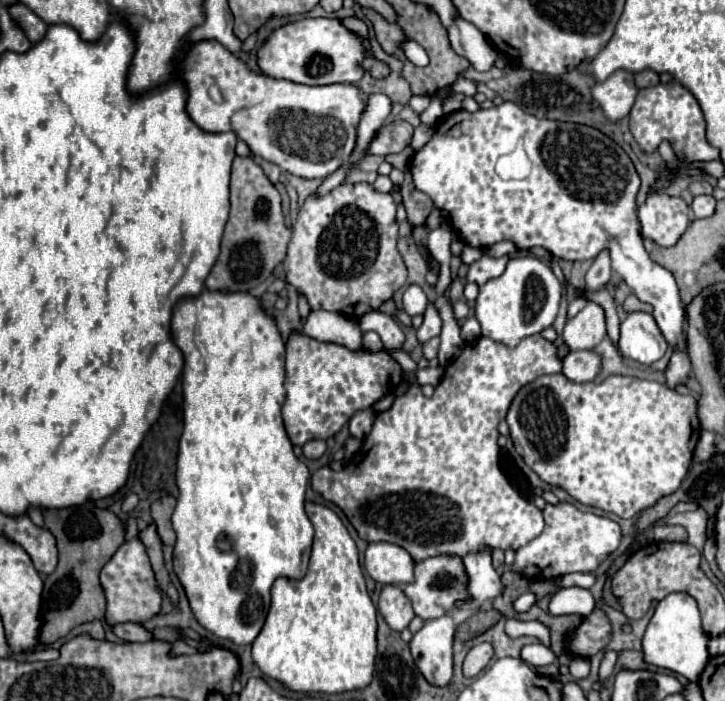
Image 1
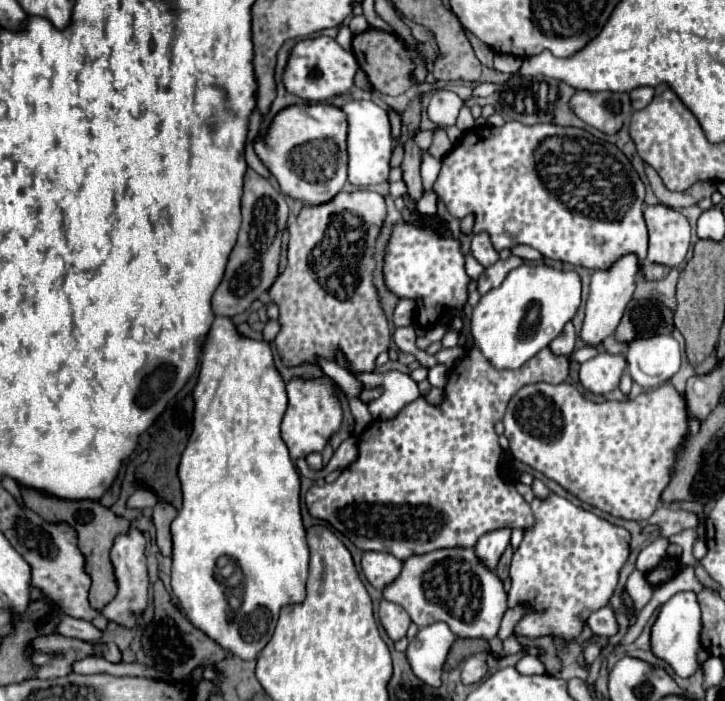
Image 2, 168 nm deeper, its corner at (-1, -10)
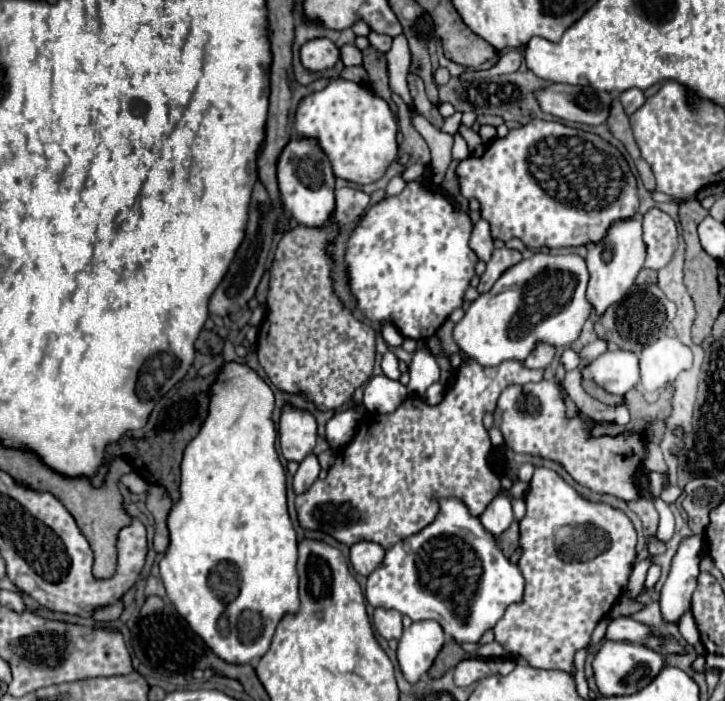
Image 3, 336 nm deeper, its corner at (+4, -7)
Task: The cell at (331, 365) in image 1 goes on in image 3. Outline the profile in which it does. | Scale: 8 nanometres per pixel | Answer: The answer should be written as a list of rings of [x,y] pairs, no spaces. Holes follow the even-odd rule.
[[[285,405],[279,421],[279,445],[281,455],[287,461],[303,461],[309,453],[313,453],[317,439],[317,421],[295,405]]]

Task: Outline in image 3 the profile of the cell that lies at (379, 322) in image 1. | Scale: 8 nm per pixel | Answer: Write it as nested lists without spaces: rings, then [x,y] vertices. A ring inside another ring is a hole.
[[[387,351],[383,355],[383,361],[381,361],[381,367],[383,367],[383,373],[389,377],[389,379],[399,379],[399,369],[397,369],[397,357],[393,355],[393,351]]]

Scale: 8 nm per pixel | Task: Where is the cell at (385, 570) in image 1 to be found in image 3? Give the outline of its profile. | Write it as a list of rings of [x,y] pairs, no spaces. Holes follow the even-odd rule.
[[[361,541],[361,543],[355,543],[351,547],[351,565],[353,569],[359,573],[359,575],[371,575],[375,569],[379,569],[383,565],[383,559],[385,559],[385,549],[377,543],[371,543],[371,541]]]

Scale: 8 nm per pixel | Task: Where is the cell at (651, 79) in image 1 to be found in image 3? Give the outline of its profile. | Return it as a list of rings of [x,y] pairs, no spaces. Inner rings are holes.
[[[627,89],[621,93],[621,103],[625,107],[625,113],[631,115],[645,103],[645,95],[641,89]]]

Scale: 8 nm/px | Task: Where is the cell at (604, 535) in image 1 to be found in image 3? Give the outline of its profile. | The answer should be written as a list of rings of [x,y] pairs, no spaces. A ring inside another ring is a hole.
[[[547,467],[535,469],[535,475],[529,483],[529,491],[525,495],[527,513],[523,521],[519,523],[521,535],[519,535],[519,571],[525,577],[525,589],[523,599],[519,603],[513,603],[507,607],[505,615],[499,619],[499,623],[493,627],[495,641],[499,641],[507,655],[519,655],[527,659],[531,667],[537,669],[559,669],[565,673],[573,673],[573,657],[579,649],[587,647],[591,641],[591,633],[595,625],[611,611],[613,603],[621,595],[621,591],[627,585],[629,573],[631,573],[631,561],[635,557],[635,543],[637,533],[629,521],[629,517],[613,509],[605,503],[591,503],[583,499],[573,487],[569,487],[555,471]],[[589,529],[595,529],[597,535],[601,535],[601,547],[593,543],[593,555],[587,551],[589,543],[583,543],[579,531],[589,533]]]

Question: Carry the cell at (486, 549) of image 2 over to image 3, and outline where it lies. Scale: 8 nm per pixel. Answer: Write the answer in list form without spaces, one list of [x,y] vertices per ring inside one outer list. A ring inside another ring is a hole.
[[[501,493],[497,495],[491,505],[487,507],[487,511],[483,511],[483,515],[479,517],[481,519],[481,525],[485,527],[487,533],[491,533],[495,539],[505,531],[509,529],[509,525],[513,523],[513,511],[511,511],[511,499]]]

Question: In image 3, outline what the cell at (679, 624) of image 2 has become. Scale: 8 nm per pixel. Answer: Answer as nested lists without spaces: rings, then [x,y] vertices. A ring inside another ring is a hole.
[[[703,535],[687,537],[677,555],[673,557],[673,567],[667,581],[661,587],[661,615],[667,623],[679,623],[681,617],[691,611],[691,595],[697,585],[699,563],[705,557]]]

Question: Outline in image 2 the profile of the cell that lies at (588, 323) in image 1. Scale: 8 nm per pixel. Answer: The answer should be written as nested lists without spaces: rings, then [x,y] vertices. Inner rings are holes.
[[[624,254],[620,256],[608,270],[596,270],[592,274],[592,282],[590,282],[590,296],[586,300],[586,318],[582,324],[582,340],[586,340],[588,344],[596,346],[600,344],[606,336],[614,334],[626,304],[632,300],[632,294],[636,290],[636,280],[640,274],[640,262],[636,258],[636,254]]]

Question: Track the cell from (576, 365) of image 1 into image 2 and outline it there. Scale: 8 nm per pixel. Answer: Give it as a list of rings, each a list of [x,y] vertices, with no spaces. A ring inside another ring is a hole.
[[[602,352],[580,364],[580,384],[592,394],[608,394],[620,386],[626,366],[624,354]]]

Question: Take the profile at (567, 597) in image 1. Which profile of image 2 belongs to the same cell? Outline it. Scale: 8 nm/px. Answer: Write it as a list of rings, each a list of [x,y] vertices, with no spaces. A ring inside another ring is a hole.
[[[604,606],[600,608],[598,612],[594,612],[590,618],[588,618],[588,626],[590,630],[596,634],[596,636],[614,636],[618,632],[618,622],[616,622],[616,616],[614,616],[614,610],[610,606]]]

